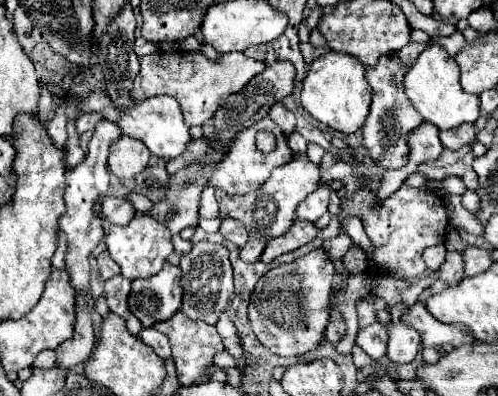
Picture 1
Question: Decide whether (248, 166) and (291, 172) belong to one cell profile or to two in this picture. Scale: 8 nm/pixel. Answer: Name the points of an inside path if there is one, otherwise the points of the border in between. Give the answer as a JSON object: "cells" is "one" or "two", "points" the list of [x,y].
{"cells":"two","points":[[222,191],[229,196],[245,195],[249,194],[249,192],[257,191],[269,179],[271,172],[275,168],[290,162],[294,155]]}

